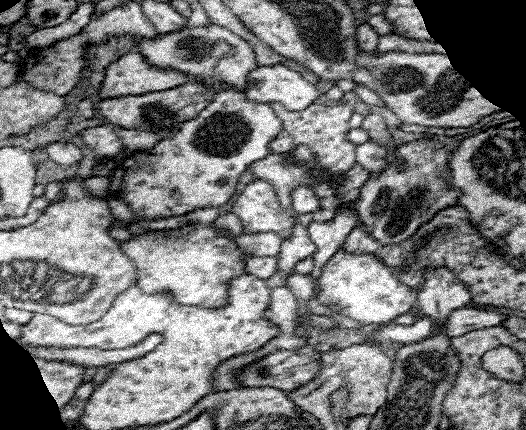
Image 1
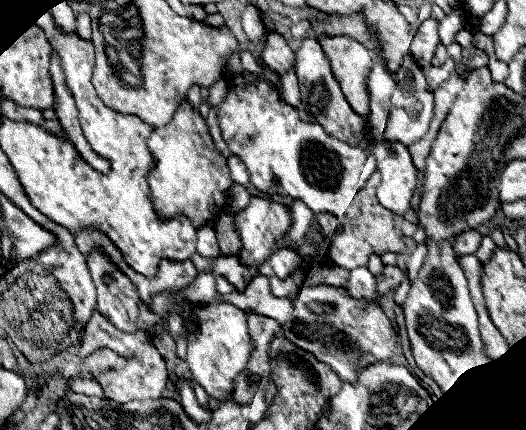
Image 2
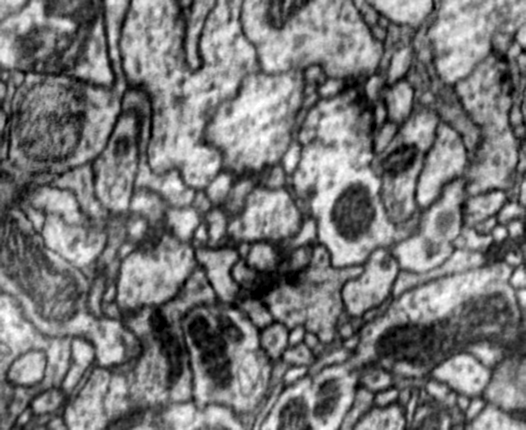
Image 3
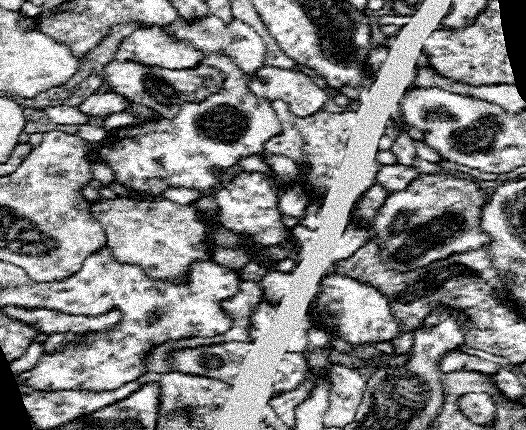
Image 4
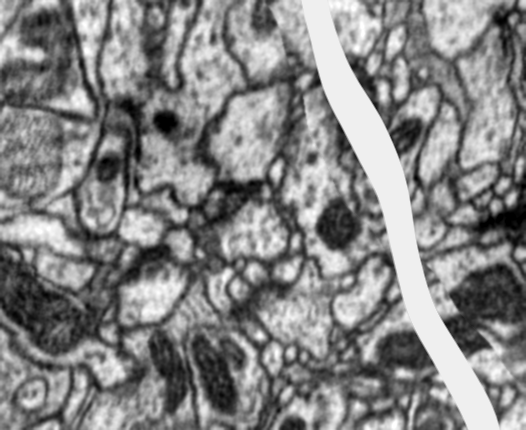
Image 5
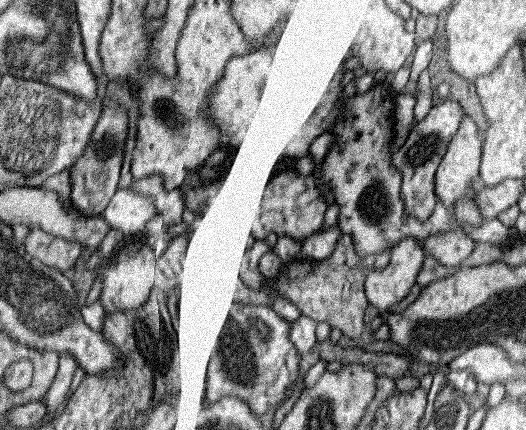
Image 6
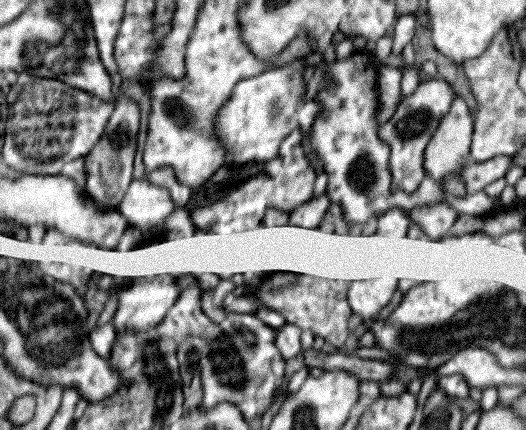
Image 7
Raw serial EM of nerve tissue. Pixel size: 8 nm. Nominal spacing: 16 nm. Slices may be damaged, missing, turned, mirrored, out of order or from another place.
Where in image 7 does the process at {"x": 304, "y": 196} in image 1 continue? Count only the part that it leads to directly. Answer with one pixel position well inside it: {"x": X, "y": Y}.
{"x": 275, "y": 221}

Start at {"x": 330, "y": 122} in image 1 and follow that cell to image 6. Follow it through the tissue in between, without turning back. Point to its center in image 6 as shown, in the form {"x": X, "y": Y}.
{"x": 332, "y": 292}

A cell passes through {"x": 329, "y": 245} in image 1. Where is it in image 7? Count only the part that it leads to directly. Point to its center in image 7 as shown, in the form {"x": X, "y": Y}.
{"x": 213, "y": 300}

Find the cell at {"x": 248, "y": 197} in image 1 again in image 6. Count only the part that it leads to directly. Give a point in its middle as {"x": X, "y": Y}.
{"x": 290, "y": 205}

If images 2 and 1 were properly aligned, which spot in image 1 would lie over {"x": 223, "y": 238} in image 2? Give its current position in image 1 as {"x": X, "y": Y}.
{"x": 260, "y": 249}

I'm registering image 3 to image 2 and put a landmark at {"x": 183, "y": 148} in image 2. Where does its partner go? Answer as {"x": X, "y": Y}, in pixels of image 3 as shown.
{"x": 266, "y": 105}

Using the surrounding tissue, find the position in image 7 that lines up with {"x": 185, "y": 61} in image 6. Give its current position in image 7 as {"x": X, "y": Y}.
{"x": 195, "y": 63}

